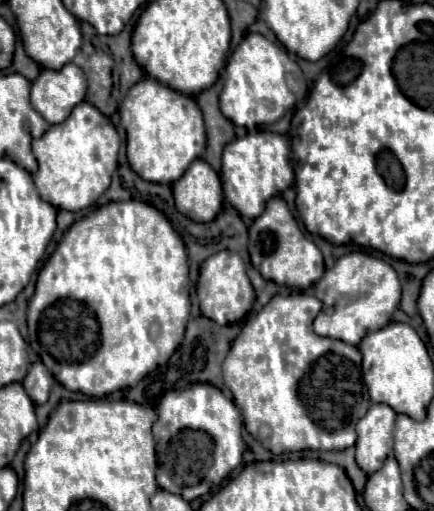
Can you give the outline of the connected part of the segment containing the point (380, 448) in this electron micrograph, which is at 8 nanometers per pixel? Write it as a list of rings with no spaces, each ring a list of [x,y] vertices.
[[[372,404],[356,424],[356,462],[364,474],[376,472],[392,450],[392,430],[396,412],[386,404]]]

